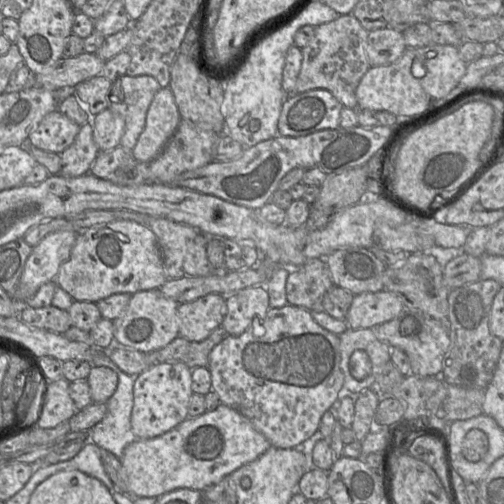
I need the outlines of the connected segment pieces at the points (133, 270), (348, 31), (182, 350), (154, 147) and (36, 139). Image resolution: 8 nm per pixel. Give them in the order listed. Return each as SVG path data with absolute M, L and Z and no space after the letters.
M114 220L99 223L78 233L70 258L60 266L55 282L69 293L74 301L97 303L117 293L132 295L139 291L160 289L167 279L154 232L147 225L133 220Z
M340 15L337 19L315 28L313 38L302 50L303 60L292 94L314 89L328 90L343 107L358 109L356 88L370 68L366 55L368 31L352 15Z
M220 325L203 341L192 342L178 336L164 348L149 352L148 365L181 362L190 369L208 368L211 350L227 335L226 330Z
M170 87L160 88L147 111L145 128L131 151L132 158L140 163L154 160L172 138L181 120Z
M57 109L48 113L28 136L28 144L38 149L62 153L68 148L80 126Z

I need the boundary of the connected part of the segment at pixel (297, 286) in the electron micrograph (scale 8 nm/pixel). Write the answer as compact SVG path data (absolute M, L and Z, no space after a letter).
M313 258L293 268L286 281L288 304L310 311L323 311L323 298L334 286L325 259Z

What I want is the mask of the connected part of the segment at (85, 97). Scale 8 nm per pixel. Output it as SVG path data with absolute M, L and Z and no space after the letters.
M98 75L75 86L75 95L91 116L108 108L108 97L112 82Z

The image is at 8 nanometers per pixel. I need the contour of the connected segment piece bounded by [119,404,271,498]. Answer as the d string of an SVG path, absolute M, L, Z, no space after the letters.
M220 404L215 410L187 418L172 430L151 439L136 439L120 458L127 476L127 495L159 498L177 489L203 492L250 463L271 447L251 422L236 410Z

